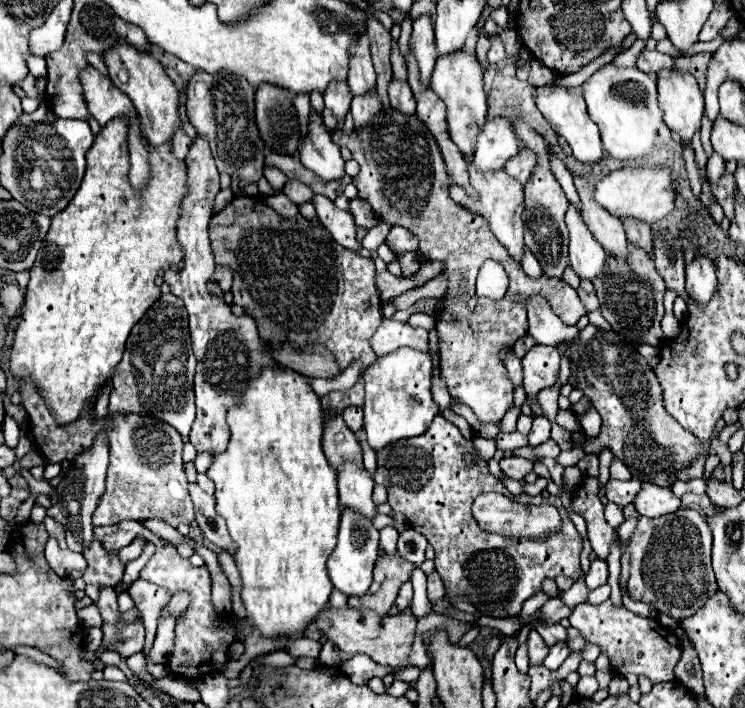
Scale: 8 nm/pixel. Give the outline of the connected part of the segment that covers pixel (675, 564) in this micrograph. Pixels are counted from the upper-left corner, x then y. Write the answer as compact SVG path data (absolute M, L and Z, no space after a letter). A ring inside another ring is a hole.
M680 508L660 518L638 518L632 538L626 542L630 556L630 580L626 584L630 598L646 602L660 614L684 620L694 616L702 604L718 592L710 568L712 532L706 518L692 508Z

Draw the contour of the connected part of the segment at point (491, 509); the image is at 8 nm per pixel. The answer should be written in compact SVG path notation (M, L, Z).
M482 494L478 500L474 500L472 514L478 522L478 526L490 534L500 536L514 536L514 538L546 538L548 534L556 534L562 528L562 518L556 508L552 506L524 506L518 504L504 494Z

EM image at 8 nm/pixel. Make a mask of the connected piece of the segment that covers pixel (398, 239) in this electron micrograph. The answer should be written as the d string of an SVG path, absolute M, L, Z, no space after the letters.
M392 228L386 242L390 244L390 250L394 254L402 254L402 252L414 252L414 248L418 248L418 238L412 236L412 232L406 232L404 228Z

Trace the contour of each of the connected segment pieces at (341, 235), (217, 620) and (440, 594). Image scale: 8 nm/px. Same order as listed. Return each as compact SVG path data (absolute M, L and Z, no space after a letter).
M316 194L312 198L312 204L316 208L320 222L324 224L324 228L332 234L332 238L338 244L342 244L344 248L350 248L350 250L356 250L360 246L356 242L356 224L354 224L354 218L350 212L338 210L330 198L320 196L320 194Z
M166 542L164 546L156 546L150 560L140 570L140 578L168 590L170 596L174 596L176 592L186 592L190 596L190 604L184 616L176 620L176 642L168 660L170 672L176 676L184 676L184 678L198 678L210 672L222 672L228 660L228 646L232 644L234 634L232 634L232 628L228 628L230 622L218 616L212 608L212 602L210 602L212 578L208 570L204 566L202 568L192 566L188 558L182 558L176 552L174 544Z
M432 572L428 576L428 598L432 604L444 598L444 586L442 586L442 578L438 576L438 572Z

